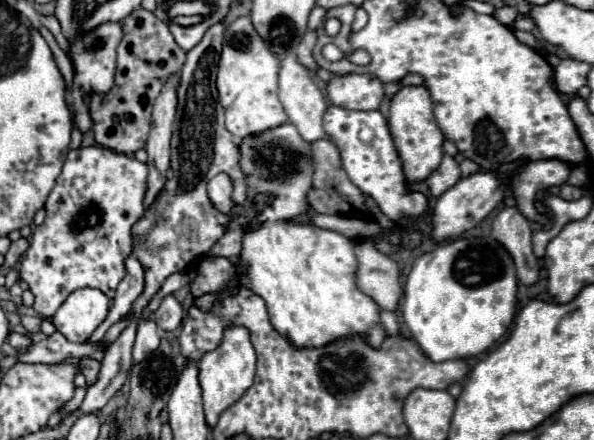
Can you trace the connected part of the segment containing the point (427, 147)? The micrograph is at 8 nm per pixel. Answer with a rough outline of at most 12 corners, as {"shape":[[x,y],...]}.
{"shape":[[401,87],[389,131],[407,183],[439,167],[445,137],[425,87]]}

